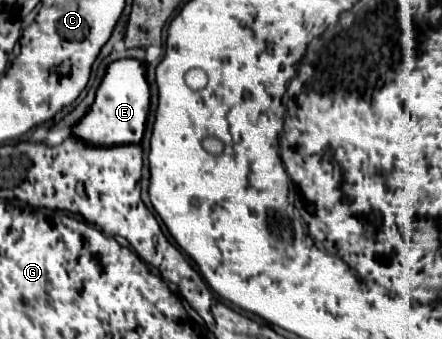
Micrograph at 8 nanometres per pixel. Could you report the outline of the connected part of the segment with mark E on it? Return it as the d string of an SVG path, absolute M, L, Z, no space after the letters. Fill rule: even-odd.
M137 58L115 60L107 66L105 76L97 88L95 102L91 110L77 122L73 134L95 146L137 144L141 142L145 132L149 104L151 104L151 92L145 78L145 62Z

